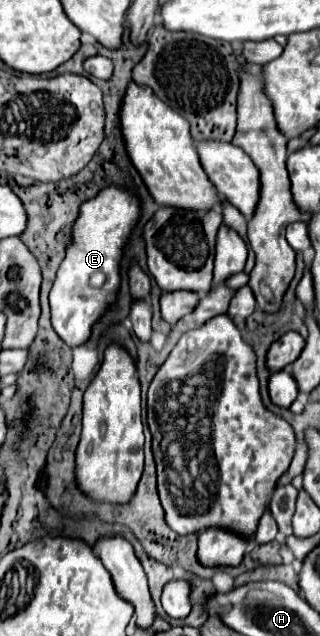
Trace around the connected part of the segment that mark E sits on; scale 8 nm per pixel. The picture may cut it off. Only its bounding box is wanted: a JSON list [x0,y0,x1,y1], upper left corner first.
[49,188,139,346]

